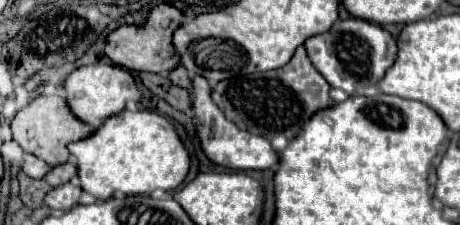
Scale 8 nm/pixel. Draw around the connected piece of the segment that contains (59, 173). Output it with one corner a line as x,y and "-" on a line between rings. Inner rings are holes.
69,161
69,163
65,163
65,165
53,167
53,171
45,177
45,181
47,181
49,185
53,185
53,187
59,187
59,185
67,183
67,181
69,181
71,177
75,177
75,175
77,175
75,161

